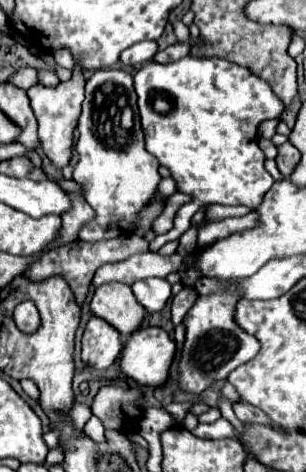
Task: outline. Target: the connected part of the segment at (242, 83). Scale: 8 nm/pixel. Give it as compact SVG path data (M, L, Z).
M185 56L171 64L149 62L135 74L133 80L141 126L145 132L145 148L159 160L159 164L169 168L177 190L192 198L192 201L177 211L173 228L152 240L149 250L157 252L166 242L178 239L190 227L196 211L205 204L247 206L249 210L255 210L267 190L273 186L273 178L263 166L265 156L257 146L257 126L263 120L279 118L283 112L283 104L277 102L277 96L273 96L269 84L257 80L257 76L253 76L247 68L241 68L239 64L229 64L229 60L193 56Z

